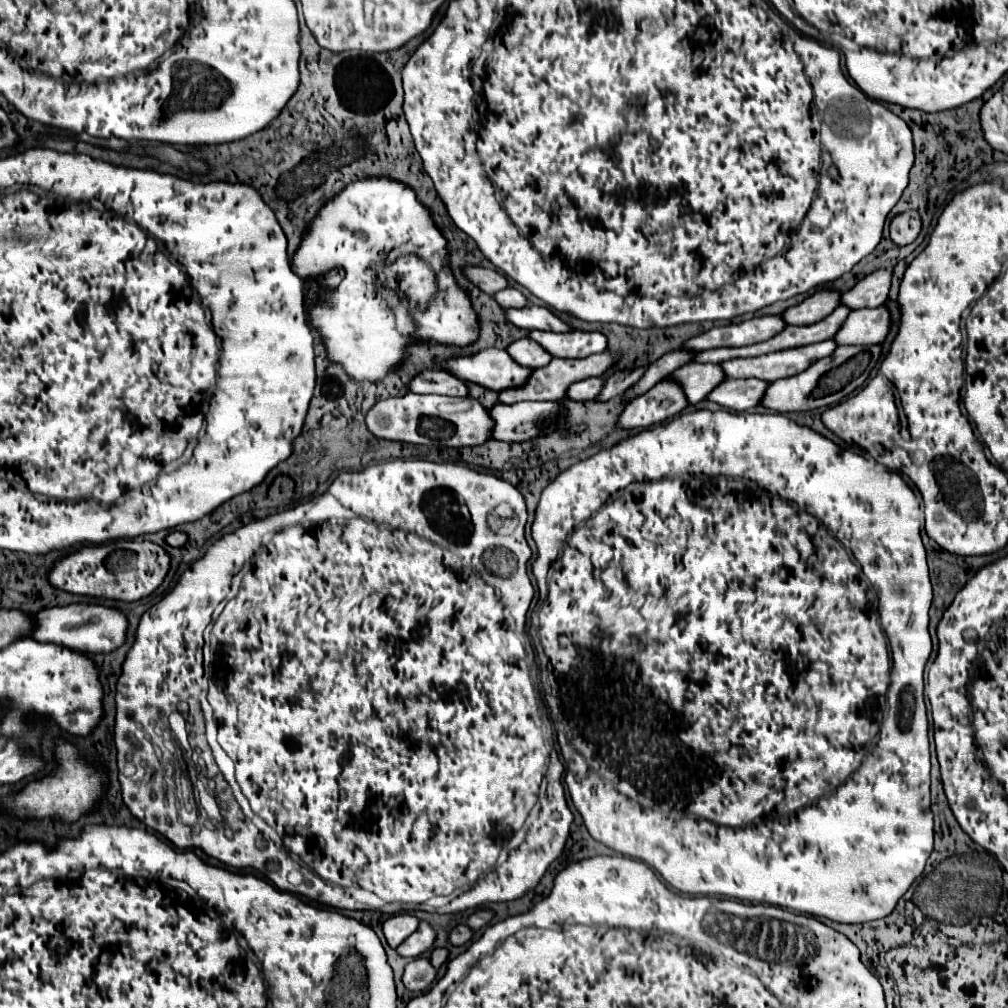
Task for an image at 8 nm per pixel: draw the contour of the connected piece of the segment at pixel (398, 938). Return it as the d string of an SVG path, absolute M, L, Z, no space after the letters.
M396 914L396 916L390 916L384 924L382 924L382 932L384 932L384 938L388 942L390 948L398 948L412 932L416 932L418 928L418 920L410 914Z

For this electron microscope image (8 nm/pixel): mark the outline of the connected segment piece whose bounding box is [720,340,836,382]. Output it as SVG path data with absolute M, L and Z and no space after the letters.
M818 342L800 348L788 348L756 358L732 358L722 362L722 372L726 378L758 378L774 382L778 378L794 376L806 370L820 358L826 358L836 350L836 342Z

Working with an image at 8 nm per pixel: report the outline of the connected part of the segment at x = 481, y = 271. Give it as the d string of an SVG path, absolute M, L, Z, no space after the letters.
M464 266L462 272L464 272L464 276L466 276L474 286L478 286L480 290L484 290L486 294L492 294L492 292L508 286L508 282L506 282L504 276L500 276L500 274L494 272L494 270L482 268L482 266Z

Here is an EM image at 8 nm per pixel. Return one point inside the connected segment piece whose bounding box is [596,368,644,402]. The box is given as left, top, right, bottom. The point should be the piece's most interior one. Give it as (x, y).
(619, 382)

